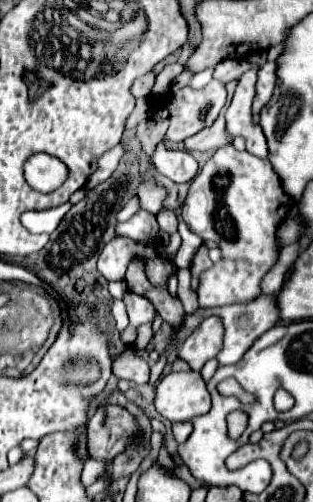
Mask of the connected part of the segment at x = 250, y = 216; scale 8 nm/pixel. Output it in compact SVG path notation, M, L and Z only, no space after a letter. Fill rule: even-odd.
M224 145L214 151L214 155L208 159L208 163L202 167L202 171L192 179L188 197L184 201L182 217L192 233L196 233L202 239L214 241L222 251L222 261L214 263L208 271L200 275L200 283L196 289L198 305L202 309L208 307L220 307L220 305L232 305L232 303L248 303L260 297L260 281L262 277L272 269L272 265L278 261L278 241L276 231L282 223L282 219L288 215L288 211L296 205L296 201L286 195L286 191L280 185L280 177L272 169L268 159L260 159L250 155L248 151L236 151L232 145Z

